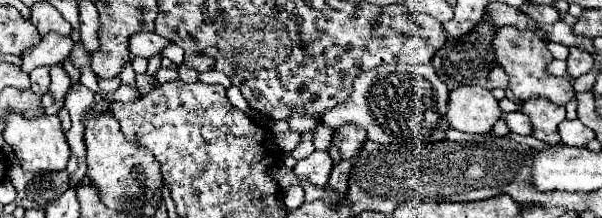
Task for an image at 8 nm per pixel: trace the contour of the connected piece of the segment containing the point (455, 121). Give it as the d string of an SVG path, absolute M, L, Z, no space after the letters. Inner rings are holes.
M461 86L449 94L447 122L455 130L469 134L491 132L501 114L495 96L487 88Z

